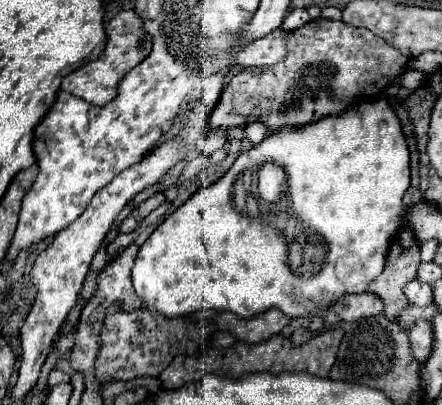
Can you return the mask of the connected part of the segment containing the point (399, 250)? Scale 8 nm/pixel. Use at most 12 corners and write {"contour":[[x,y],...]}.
{"contour":[[418,240],[394,242],[384,272],[368,290],[398,320],[408,306],[402,288],[416,278]]}

